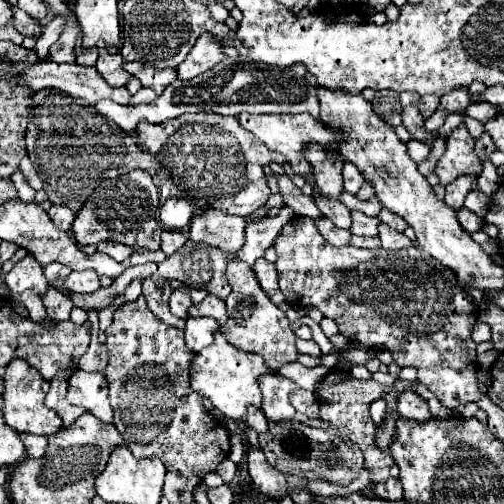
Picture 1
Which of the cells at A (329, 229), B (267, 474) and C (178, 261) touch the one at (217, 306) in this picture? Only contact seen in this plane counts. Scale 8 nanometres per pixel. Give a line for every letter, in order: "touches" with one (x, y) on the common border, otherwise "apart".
A: apart
B: apart
C: touches (217, 296)

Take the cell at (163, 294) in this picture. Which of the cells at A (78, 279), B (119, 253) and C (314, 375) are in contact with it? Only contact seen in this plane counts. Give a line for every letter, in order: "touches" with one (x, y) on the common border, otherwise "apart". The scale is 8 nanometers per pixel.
A: apart
B: apart
C: apart

